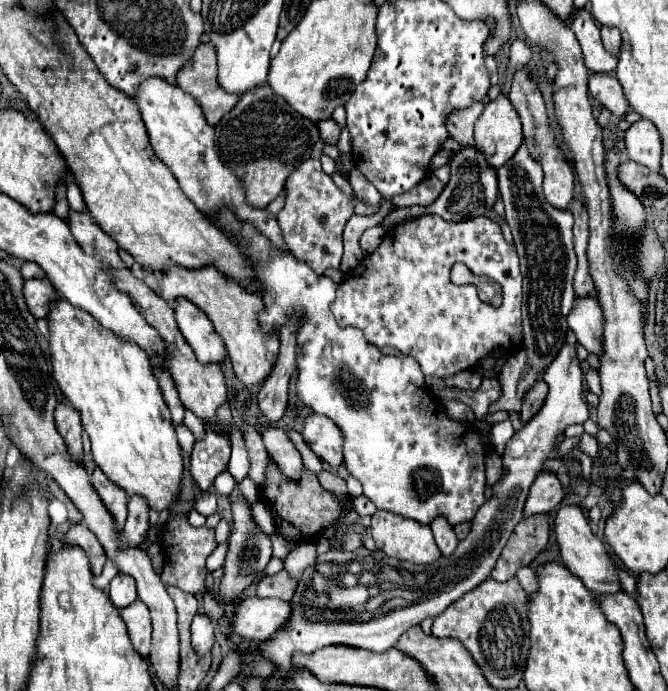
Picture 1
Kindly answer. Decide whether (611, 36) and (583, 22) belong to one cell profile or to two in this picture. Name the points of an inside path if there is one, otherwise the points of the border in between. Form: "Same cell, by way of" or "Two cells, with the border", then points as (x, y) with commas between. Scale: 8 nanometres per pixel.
Two cells, with the border (600, 25), (600, 35), (603, 46), (607, 49), (607, 52), (610, 52), (611, 54), (614, 54), (618, 57)

